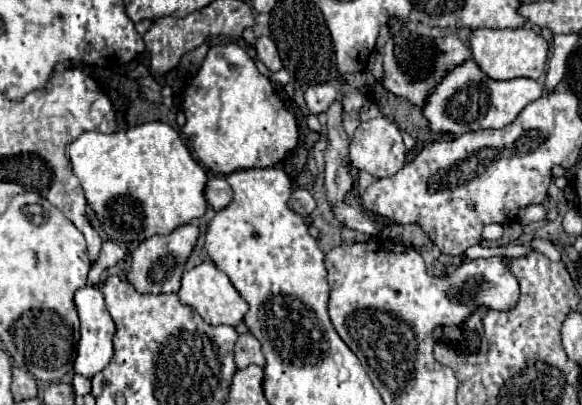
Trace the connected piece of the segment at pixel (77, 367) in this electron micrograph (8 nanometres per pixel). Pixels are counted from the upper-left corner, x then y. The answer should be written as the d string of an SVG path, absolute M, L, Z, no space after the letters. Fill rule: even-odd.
M84 286L74 294L74 302L80 314L80 342L78 342L78 356L74 360L74 372L92 378L94 374L102 372L108 362L112 360L112 336L116 332L112 316L106 310L104 296L100 292L100 286Z

